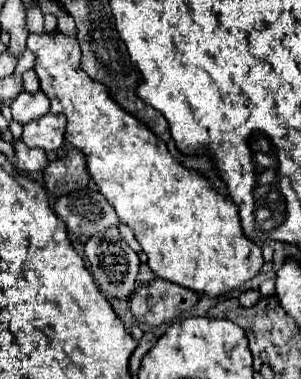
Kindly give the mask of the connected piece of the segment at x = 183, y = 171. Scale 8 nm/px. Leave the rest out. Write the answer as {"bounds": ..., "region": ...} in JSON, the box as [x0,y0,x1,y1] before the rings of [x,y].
{"bounds":[27,31,265,297],"region":[[[59,31],[29,33],[27,49],[35,53],[33,69],[41,81],[41,91],[51,101],[51,113],[63,113],[67,117],[65,139],[85,155],[87,171],[97,183],[99,193],[115,207],[119,221],[131,227],[135,239],[149,257],[147,263],[151,271],[157,277],[215,297],[241,287],[261,271],[265,263],[261,247],[243,235],[237,205],[229,197],[221,195],[207,177],[173,159],[165,141],[157,139],[157,135],[131,113],[123,111],[117,101],[113,101],[109,87],[93,81],[81,69],[81,49],[75,37],[67,37]]]}

